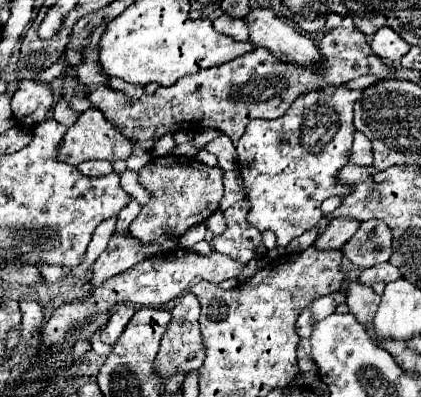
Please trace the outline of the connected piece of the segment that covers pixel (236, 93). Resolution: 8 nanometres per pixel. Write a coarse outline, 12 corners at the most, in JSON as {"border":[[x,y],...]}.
{"border":[[351,17],[315,65],[257,49],[131,101],[87,99],[143,151],[175,131],[253,119],[363,75],[393,79]]}

